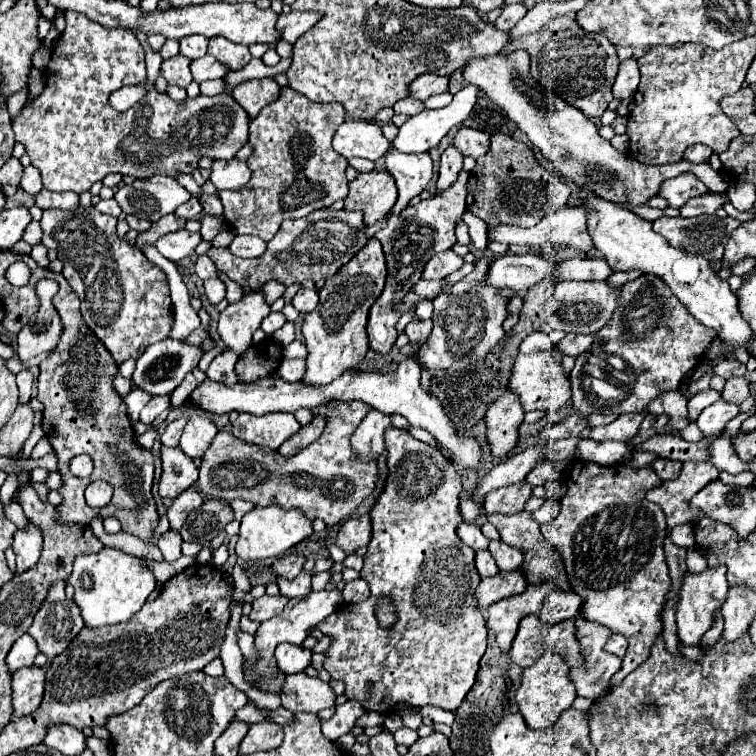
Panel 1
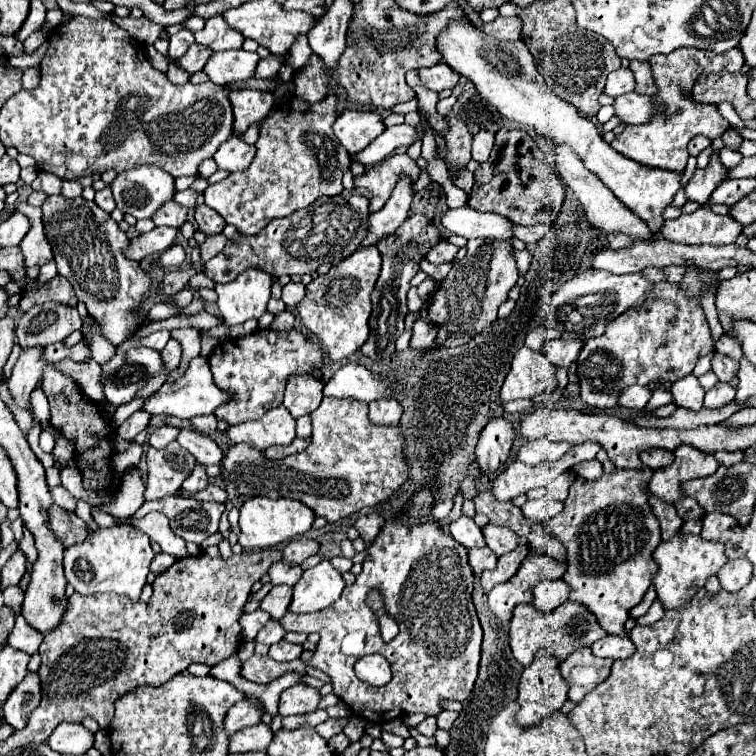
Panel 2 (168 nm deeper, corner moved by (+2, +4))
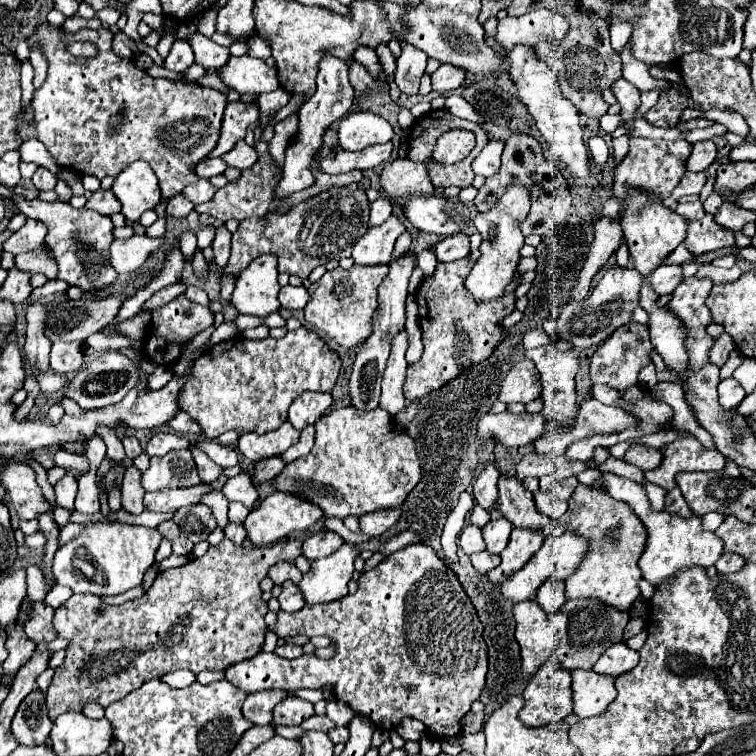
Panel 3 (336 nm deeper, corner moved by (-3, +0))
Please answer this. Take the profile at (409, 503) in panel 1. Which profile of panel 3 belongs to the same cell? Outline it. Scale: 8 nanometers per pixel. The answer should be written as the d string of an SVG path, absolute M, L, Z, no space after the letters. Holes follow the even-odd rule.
M407 545L401 551L387 555L373 571L375 575L359 577L359 589L355 595L345 595L335 603L305 605L297 613L277 611L277 623L273 627L275 635L279 638L325 635L337 647L337 655L333 659L323 661L309 654L303 654L297 659L285 659L273 652L260 652L247 661L231 665L225 671L225 679L245 693L263 689L283 689L291 693L297 689L331 687L337 699L347 703L355 713L369 717L379 729L391 731L401 723L401 719L413 717L427 727L431 737L445 739L459 735L461 717L469 713L471 703L479 699L487 675L487 645L483 641L483 625L475 613L473 603L459 585L455 573L427 545ZM405 649L425 649L425 661L407 653ZM427 667L445 667L445 683L441 673L435 673Z

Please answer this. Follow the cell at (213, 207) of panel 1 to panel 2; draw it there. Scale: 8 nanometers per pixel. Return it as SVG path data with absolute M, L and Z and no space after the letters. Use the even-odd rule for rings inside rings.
M204 203L196 207L196 223L198 223L198 231L212 235L212 233L220 233L226 227L226 221L210 207L206 207Z

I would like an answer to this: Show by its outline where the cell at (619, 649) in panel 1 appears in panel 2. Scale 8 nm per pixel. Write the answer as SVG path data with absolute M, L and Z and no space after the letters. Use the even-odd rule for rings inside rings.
M606 635L592 645L592 653L596 657L610 657L610 659L628 659L636 651L634 643L628 637L614 637Z

